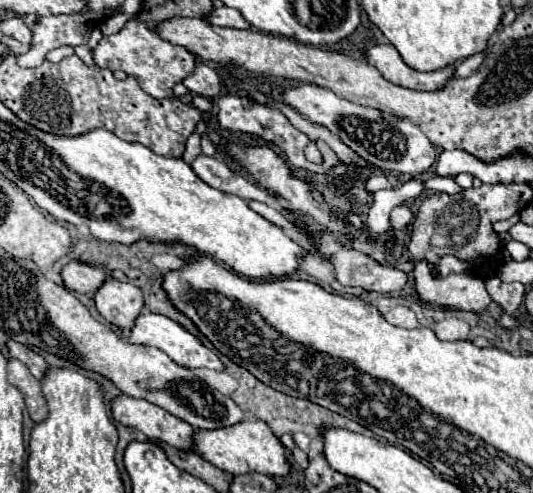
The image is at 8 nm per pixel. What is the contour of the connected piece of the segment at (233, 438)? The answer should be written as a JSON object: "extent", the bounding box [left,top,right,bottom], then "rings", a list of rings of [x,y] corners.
{"extent":[192,421,290,477],"rings":[[[240,421],[236,425],[220,427],[220,429],[194,429],[192,451],[230,475],[256,471],[272,477],[274,475],[284,477],[290,471],[290,465],[284,459],[284,451],[286,451],[284,445],[276,439],[268,423],[264,421]]]}

